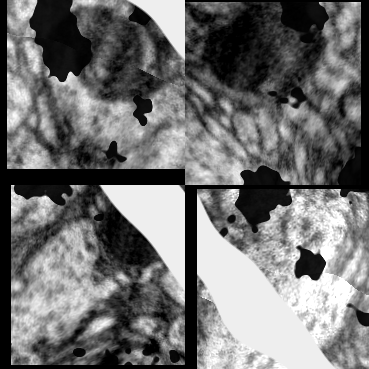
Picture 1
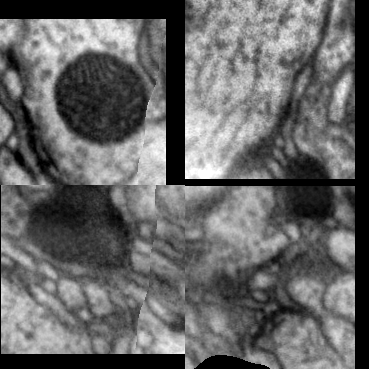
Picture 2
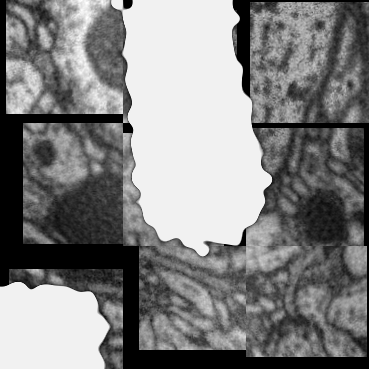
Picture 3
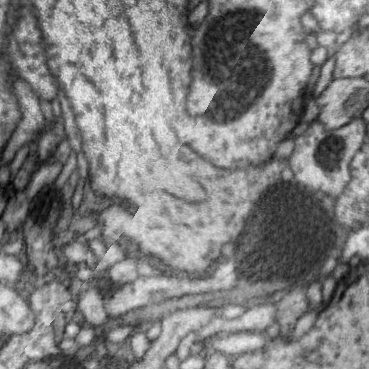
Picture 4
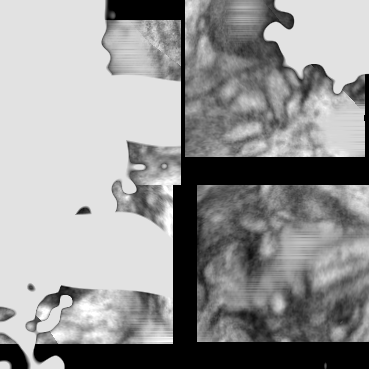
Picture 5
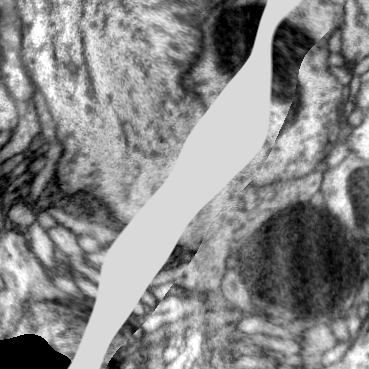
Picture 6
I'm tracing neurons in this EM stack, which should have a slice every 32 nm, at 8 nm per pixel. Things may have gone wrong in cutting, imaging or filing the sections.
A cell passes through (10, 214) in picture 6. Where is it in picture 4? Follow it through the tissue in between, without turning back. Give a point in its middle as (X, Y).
(71, 252)

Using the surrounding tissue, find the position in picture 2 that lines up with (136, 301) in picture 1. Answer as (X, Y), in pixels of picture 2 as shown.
(298, 262)

